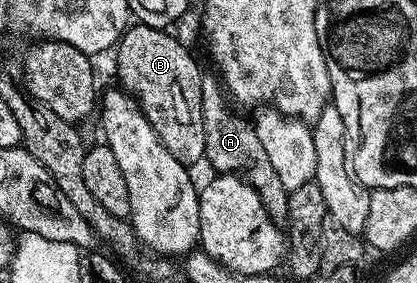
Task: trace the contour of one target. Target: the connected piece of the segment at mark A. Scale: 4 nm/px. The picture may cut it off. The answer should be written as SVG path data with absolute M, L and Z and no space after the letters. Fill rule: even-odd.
M204 73L201 84L201 120L205 128L203 156L206 165L211 165L212 171L221 174L237 174L243 177L257 192L257 196L261 196L271 218L286 219L289 192L285 184L281 184L261 139L257 137L254 121L250 117L242 118L238 114L240 111L233 105L222 81L214 73L210 73Z

